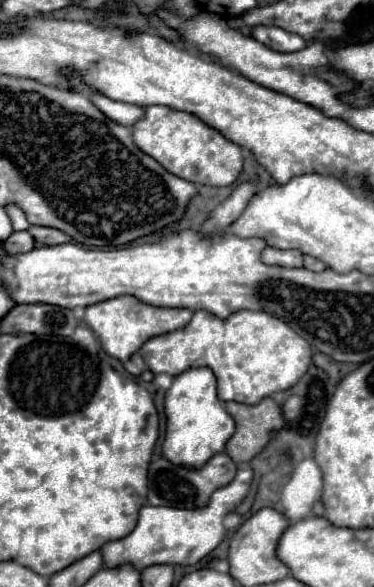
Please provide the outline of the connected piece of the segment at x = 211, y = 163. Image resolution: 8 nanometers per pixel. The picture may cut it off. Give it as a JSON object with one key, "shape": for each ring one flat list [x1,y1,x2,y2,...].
{"shape":[[148,106,144,120,138,120,132,126,132,138,142,152,148,152,148,156,168,168,168,172,194,184,218,188,230,186,238,180,244,166,242,148,238,144,224,138,218,130,202,124,196,116,180,110,170,110,166,106]]}

